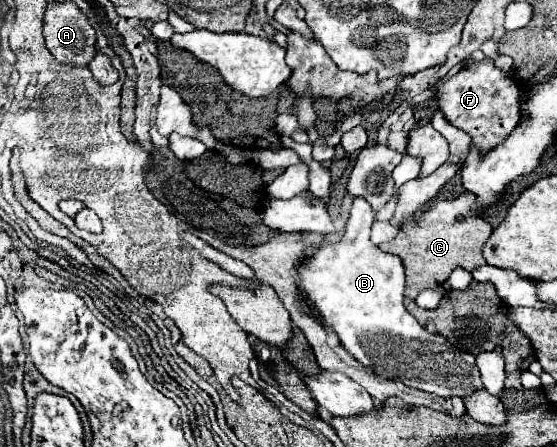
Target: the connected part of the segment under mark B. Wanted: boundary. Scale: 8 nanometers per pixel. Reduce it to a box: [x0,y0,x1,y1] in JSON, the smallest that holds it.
[299,197,483,397]

